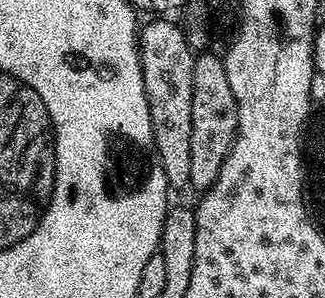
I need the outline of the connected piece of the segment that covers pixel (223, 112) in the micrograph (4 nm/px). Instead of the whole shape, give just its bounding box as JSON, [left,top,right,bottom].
[187,50,237,194]

